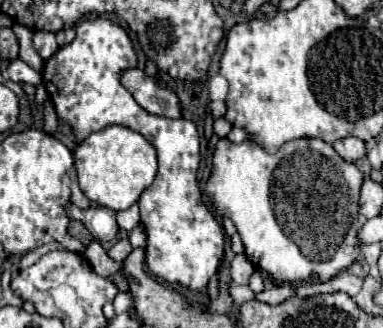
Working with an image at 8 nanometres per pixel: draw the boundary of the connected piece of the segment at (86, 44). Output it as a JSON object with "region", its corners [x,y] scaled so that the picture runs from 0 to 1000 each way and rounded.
{"region":[[[279,55],[211,61],[201,73],[196,122],[117,183],[112,256],[144,317],[154,366],[185,378],[201,433],[238,402],[311,378],[373,409],[399,439],[415,518],[399,561],[363,604],[368,683],[384,701],[379,799],[405,841],[436,860],[467,860],[499,884],[530,884],[582,787],[582,695],[551,640],[525,622],[525,585],[514,567],[514,512],[525,488],[520,402],[488,360],[405,354],[352,311],[311,250],[316,213],[352,201],[358,171],[347,128],[316,79]]]}

